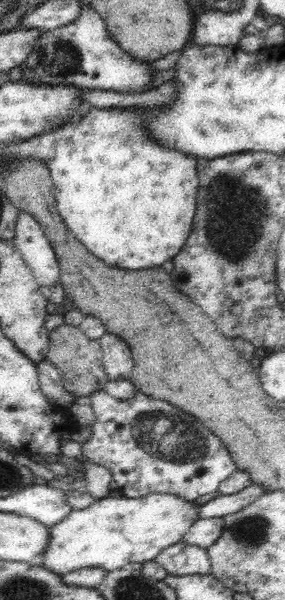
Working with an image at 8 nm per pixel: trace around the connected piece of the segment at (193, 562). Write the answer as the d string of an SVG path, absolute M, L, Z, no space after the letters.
M183 540L163 549L155 560L173 576L211 574L211 559L206 549L187 544Z

